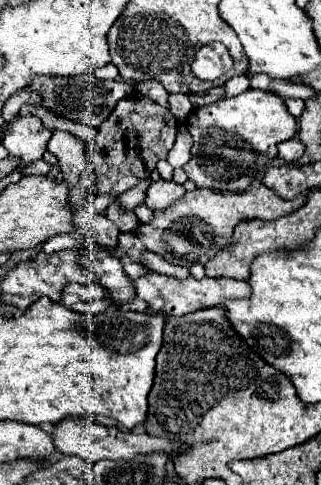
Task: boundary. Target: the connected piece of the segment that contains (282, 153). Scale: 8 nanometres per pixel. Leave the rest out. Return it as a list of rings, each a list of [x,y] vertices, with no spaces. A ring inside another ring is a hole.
[[[297,139],[279,143],[279,157],[281,157],[283,161],[287,161],[287,163],[295,163],[303,153],[305,153],[305,147],[303,147],[303,143],[297,141]]]

